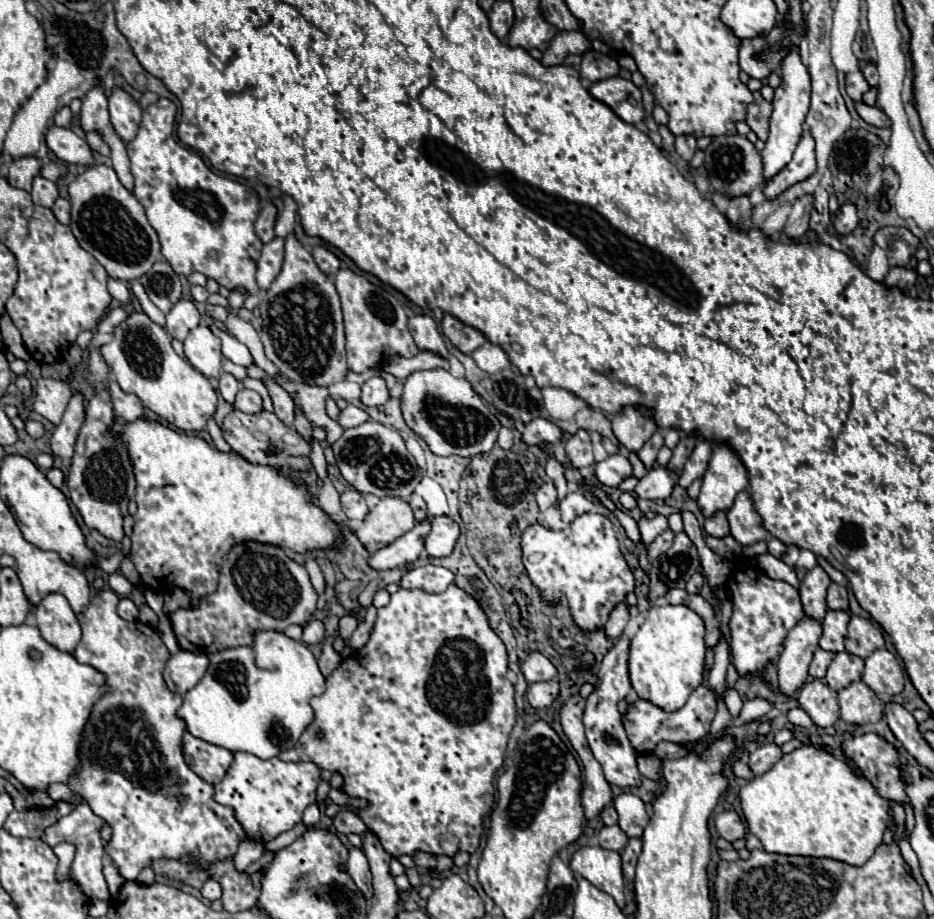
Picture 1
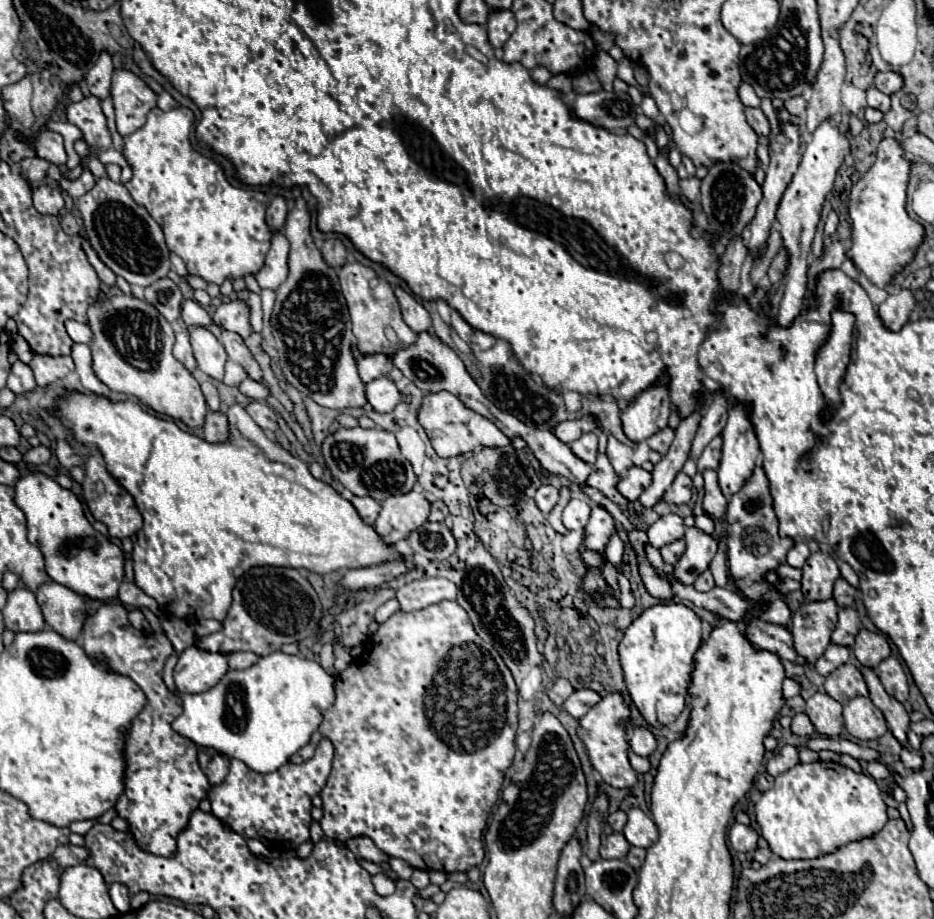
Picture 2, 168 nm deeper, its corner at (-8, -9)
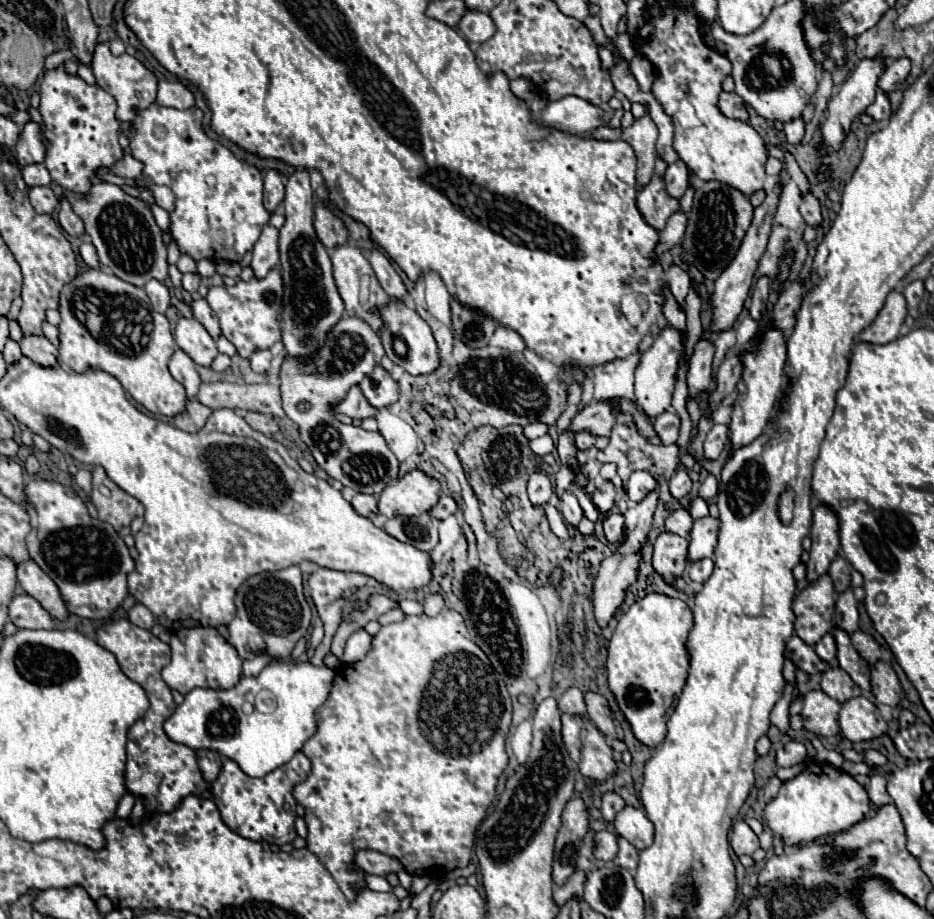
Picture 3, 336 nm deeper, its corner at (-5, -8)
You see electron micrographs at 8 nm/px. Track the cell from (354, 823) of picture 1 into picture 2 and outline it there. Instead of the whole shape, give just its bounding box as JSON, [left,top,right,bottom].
[347,838,389,864]

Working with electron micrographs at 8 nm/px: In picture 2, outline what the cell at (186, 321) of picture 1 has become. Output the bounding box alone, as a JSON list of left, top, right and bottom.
[173,330,197,374]

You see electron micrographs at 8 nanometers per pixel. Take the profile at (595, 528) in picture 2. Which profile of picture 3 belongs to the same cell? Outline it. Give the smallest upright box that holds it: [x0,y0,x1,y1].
[592,481,616,515]

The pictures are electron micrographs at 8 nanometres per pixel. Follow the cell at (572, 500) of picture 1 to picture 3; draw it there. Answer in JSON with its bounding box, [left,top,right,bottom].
[560,491,584,527]

